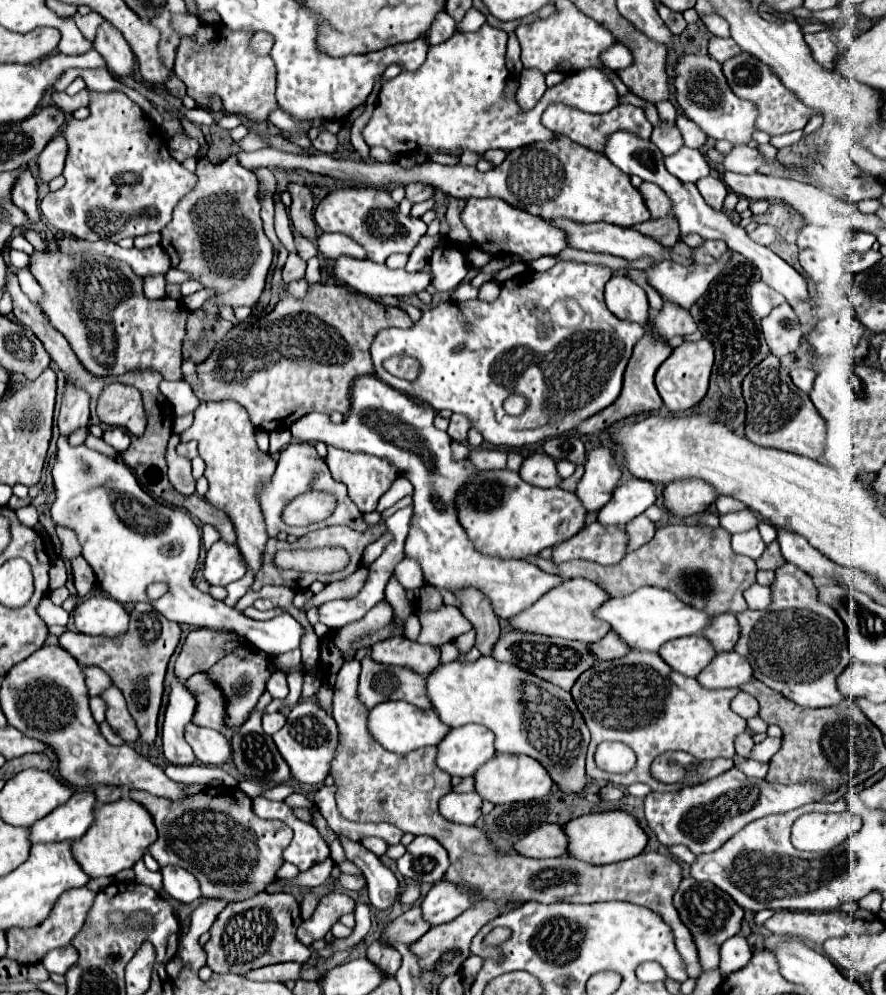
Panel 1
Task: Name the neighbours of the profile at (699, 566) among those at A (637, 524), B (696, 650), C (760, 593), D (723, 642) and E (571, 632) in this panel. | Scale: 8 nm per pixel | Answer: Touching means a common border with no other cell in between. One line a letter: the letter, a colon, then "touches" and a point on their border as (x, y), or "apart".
A: touches (642, 545)
B: apart
C: touches (744, 596)
D: touches (724, 613)
E: touches (590, 581)

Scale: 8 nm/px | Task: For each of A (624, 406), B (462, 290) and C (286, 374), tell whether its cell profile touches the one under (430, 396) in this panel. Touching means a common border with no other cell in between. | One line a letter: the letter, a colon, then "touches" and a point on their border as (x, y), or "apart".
A: touches (623, 381)
B: touches (463, 301)
C: touches (374, 340)

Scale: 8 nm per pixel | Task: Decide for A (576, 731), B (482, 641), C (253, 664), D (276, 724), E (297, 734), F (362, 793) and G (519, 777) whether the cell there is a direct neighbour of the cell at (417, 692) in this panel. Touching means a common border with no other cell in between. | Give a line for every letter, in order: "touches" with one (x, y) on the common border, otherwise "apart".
A: touches (427, 694)
B: apart
C: apart
D: apart
E: apart
F: touches (357, 689)
G: apart

